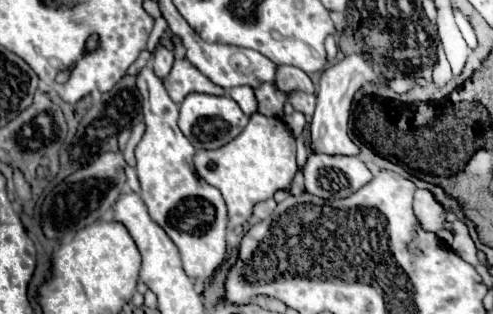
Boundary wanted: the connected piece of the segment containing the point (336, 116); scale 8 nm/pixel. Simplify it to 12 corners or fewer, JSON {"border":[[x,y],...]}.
{"border":[[359,54],[321,74],[311,118],[313,152],[357,156],[353,94],[365,82],[407,92],[403,74],[377,76]]}

